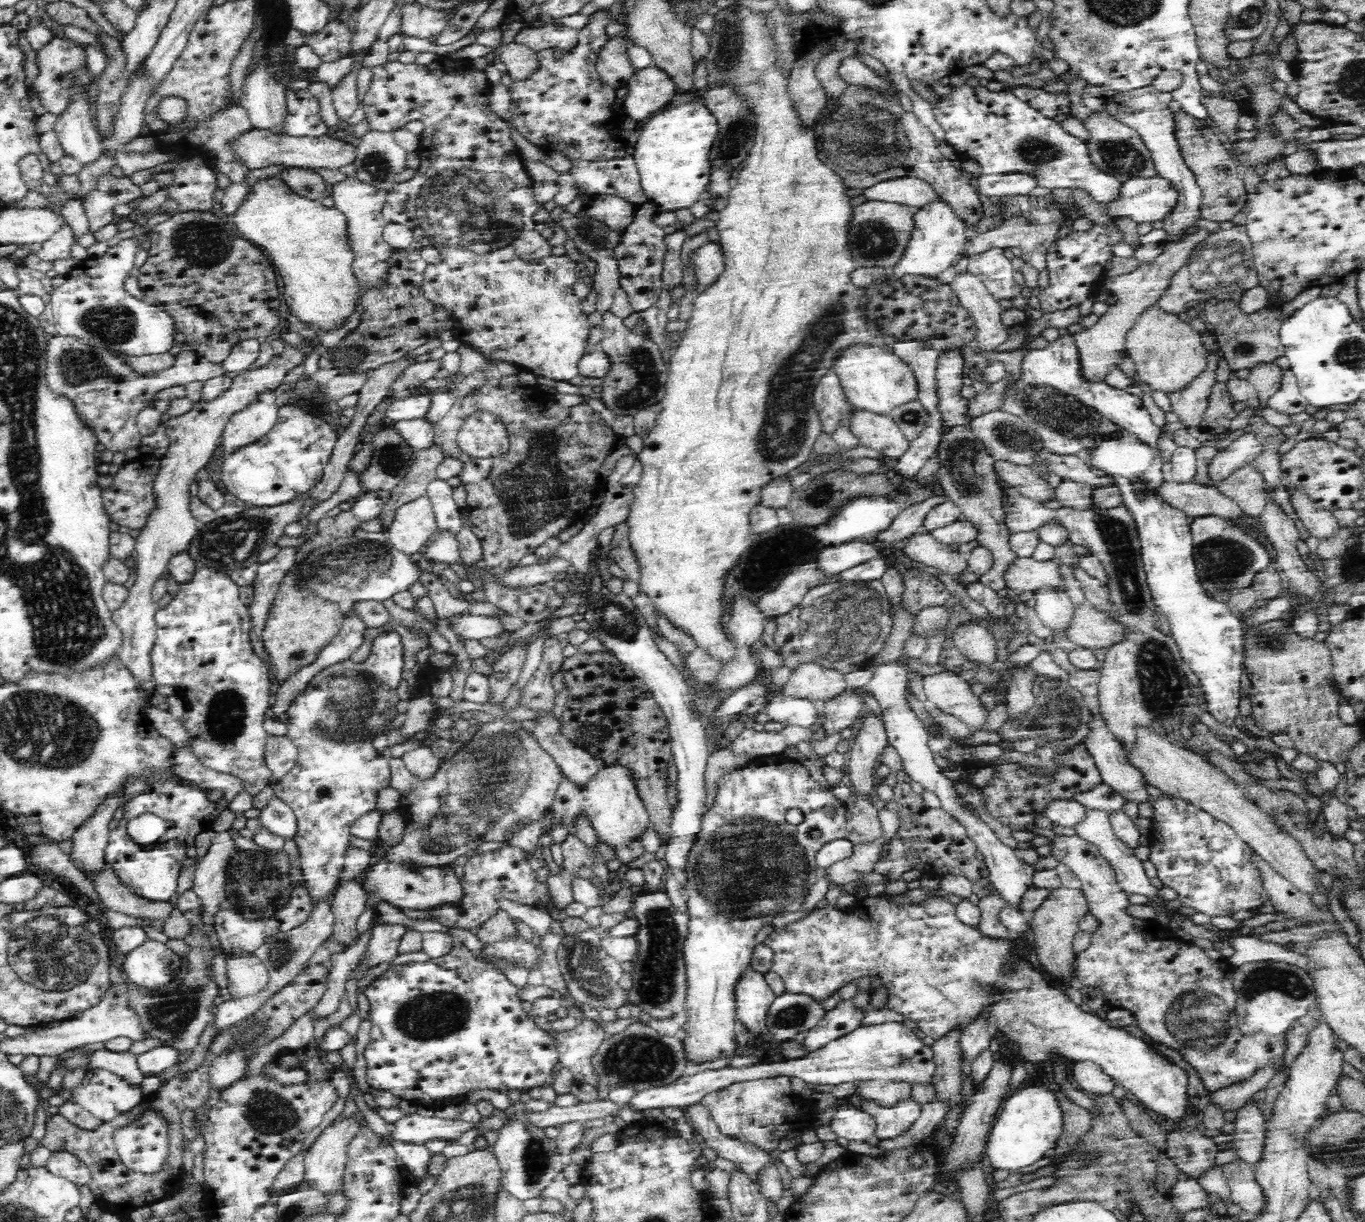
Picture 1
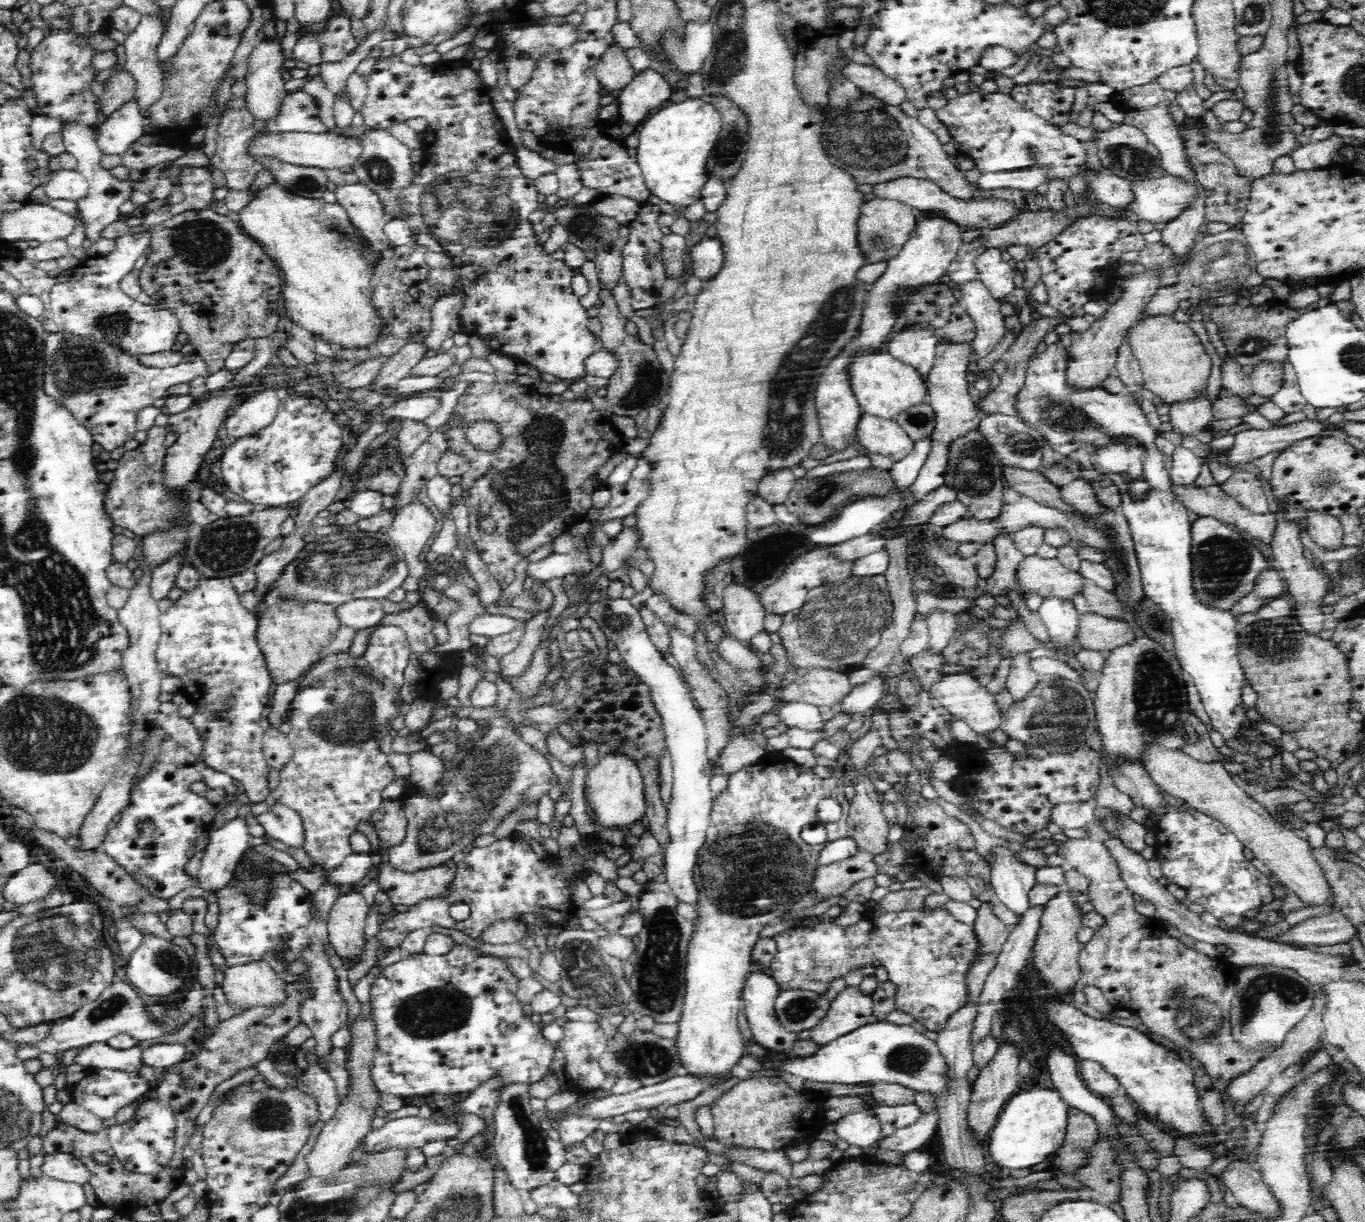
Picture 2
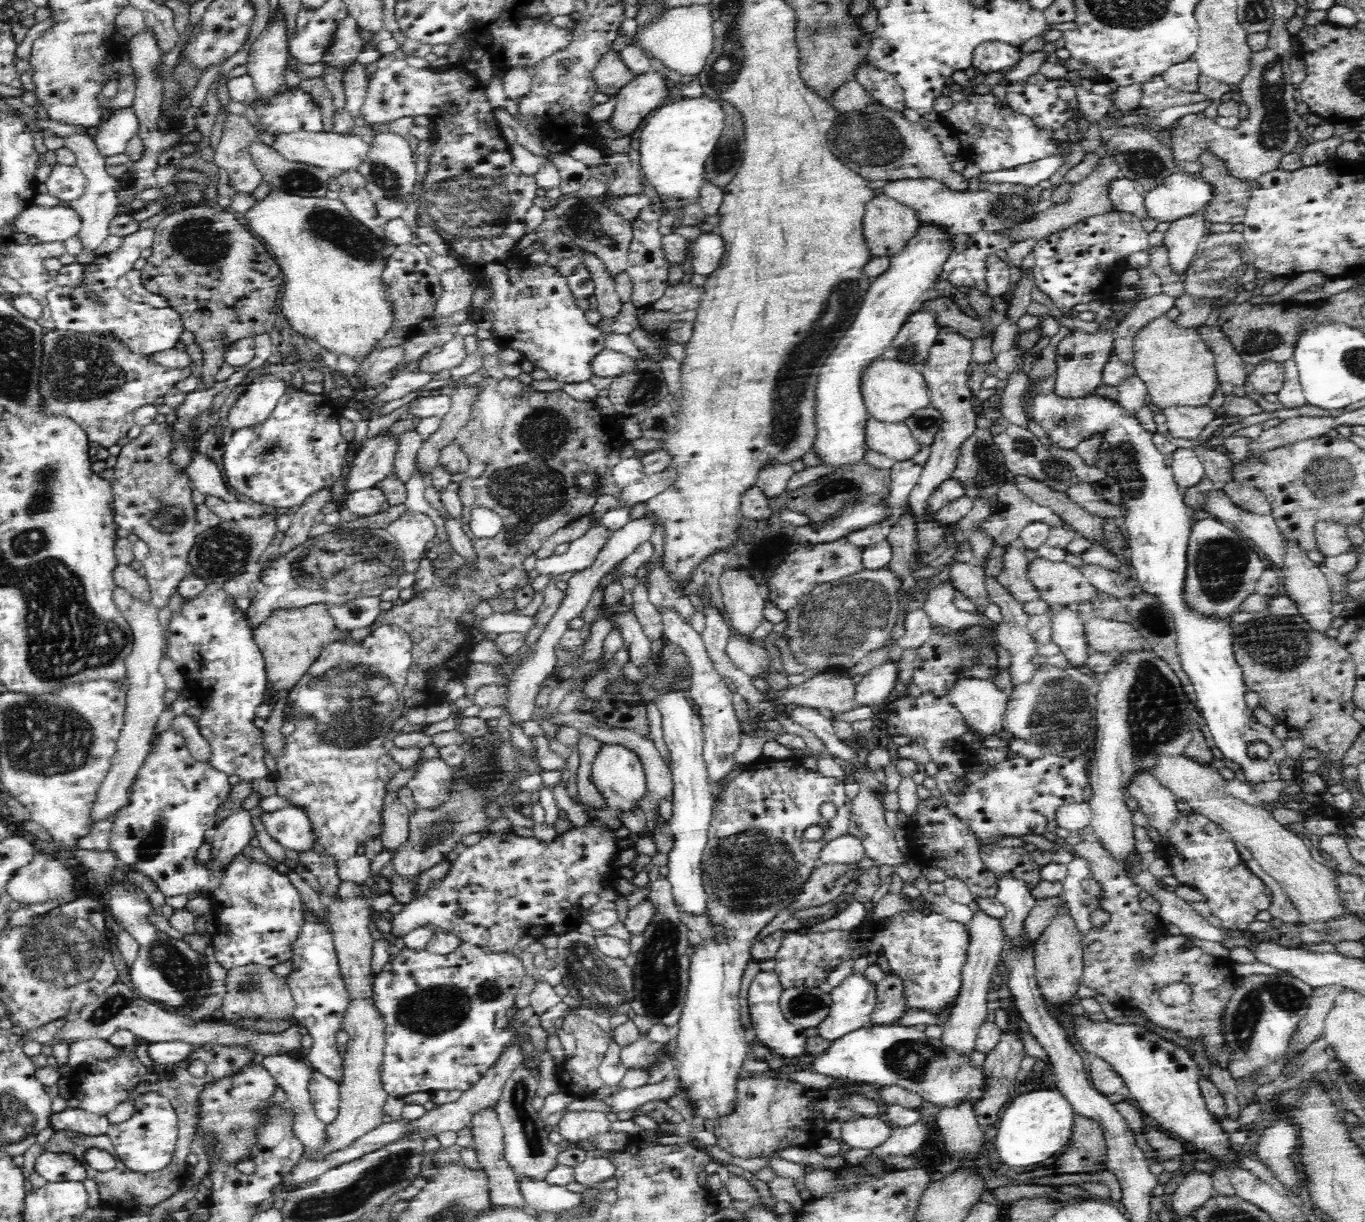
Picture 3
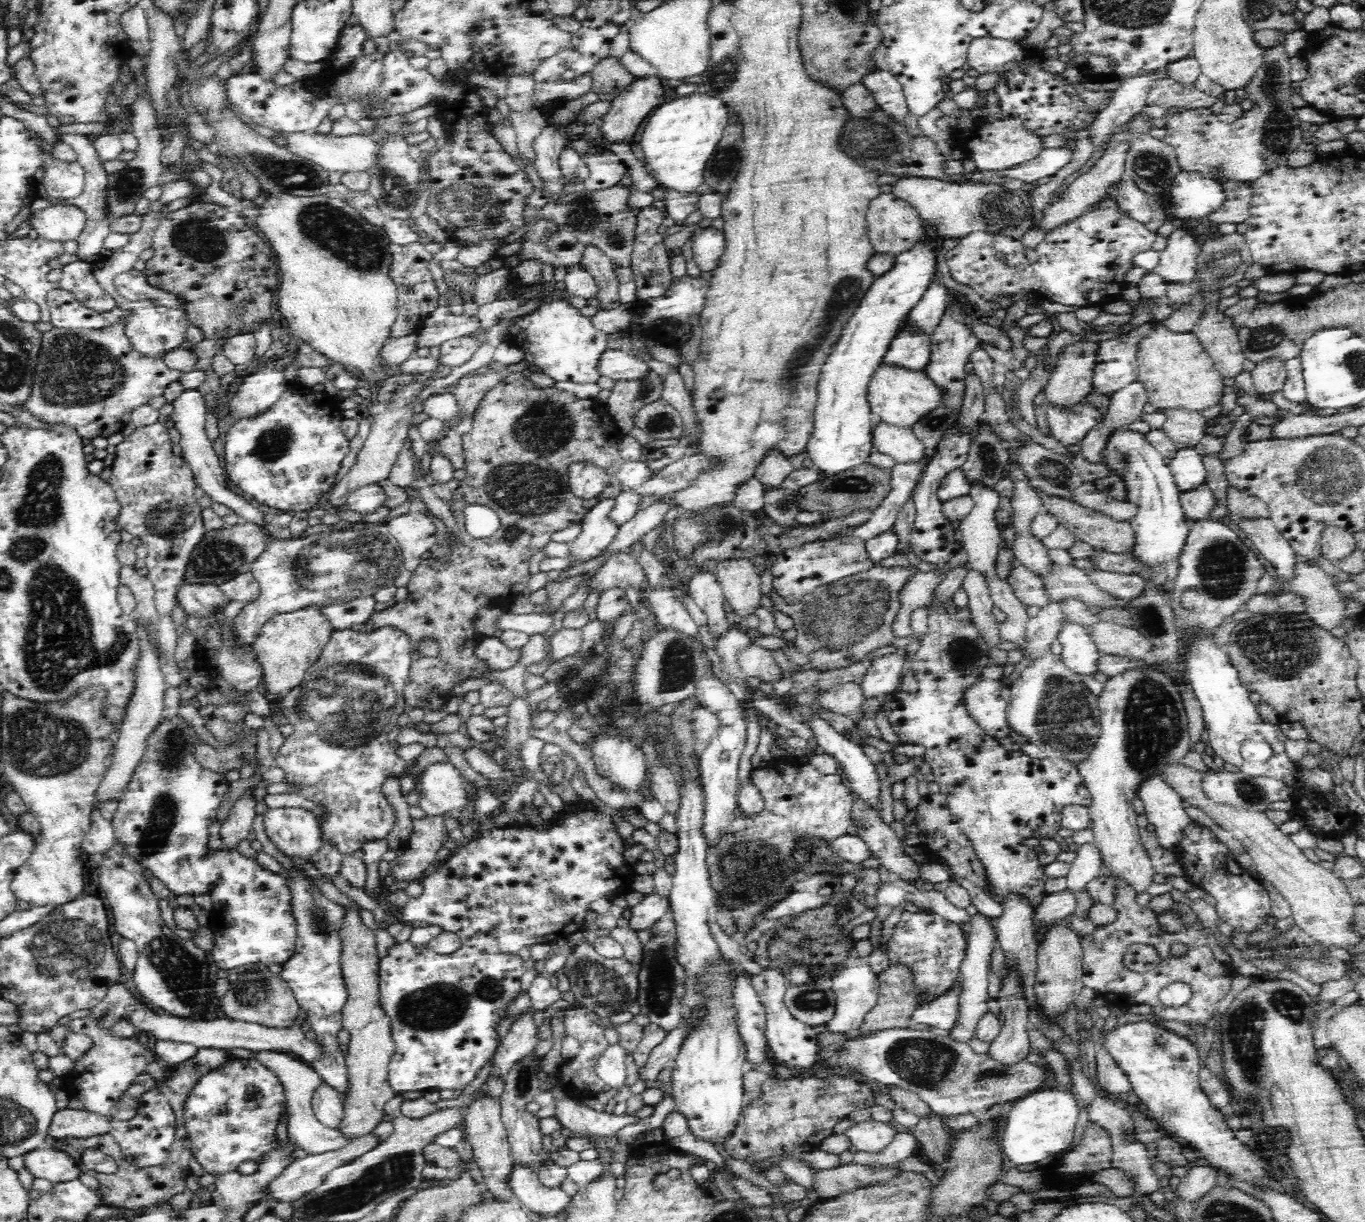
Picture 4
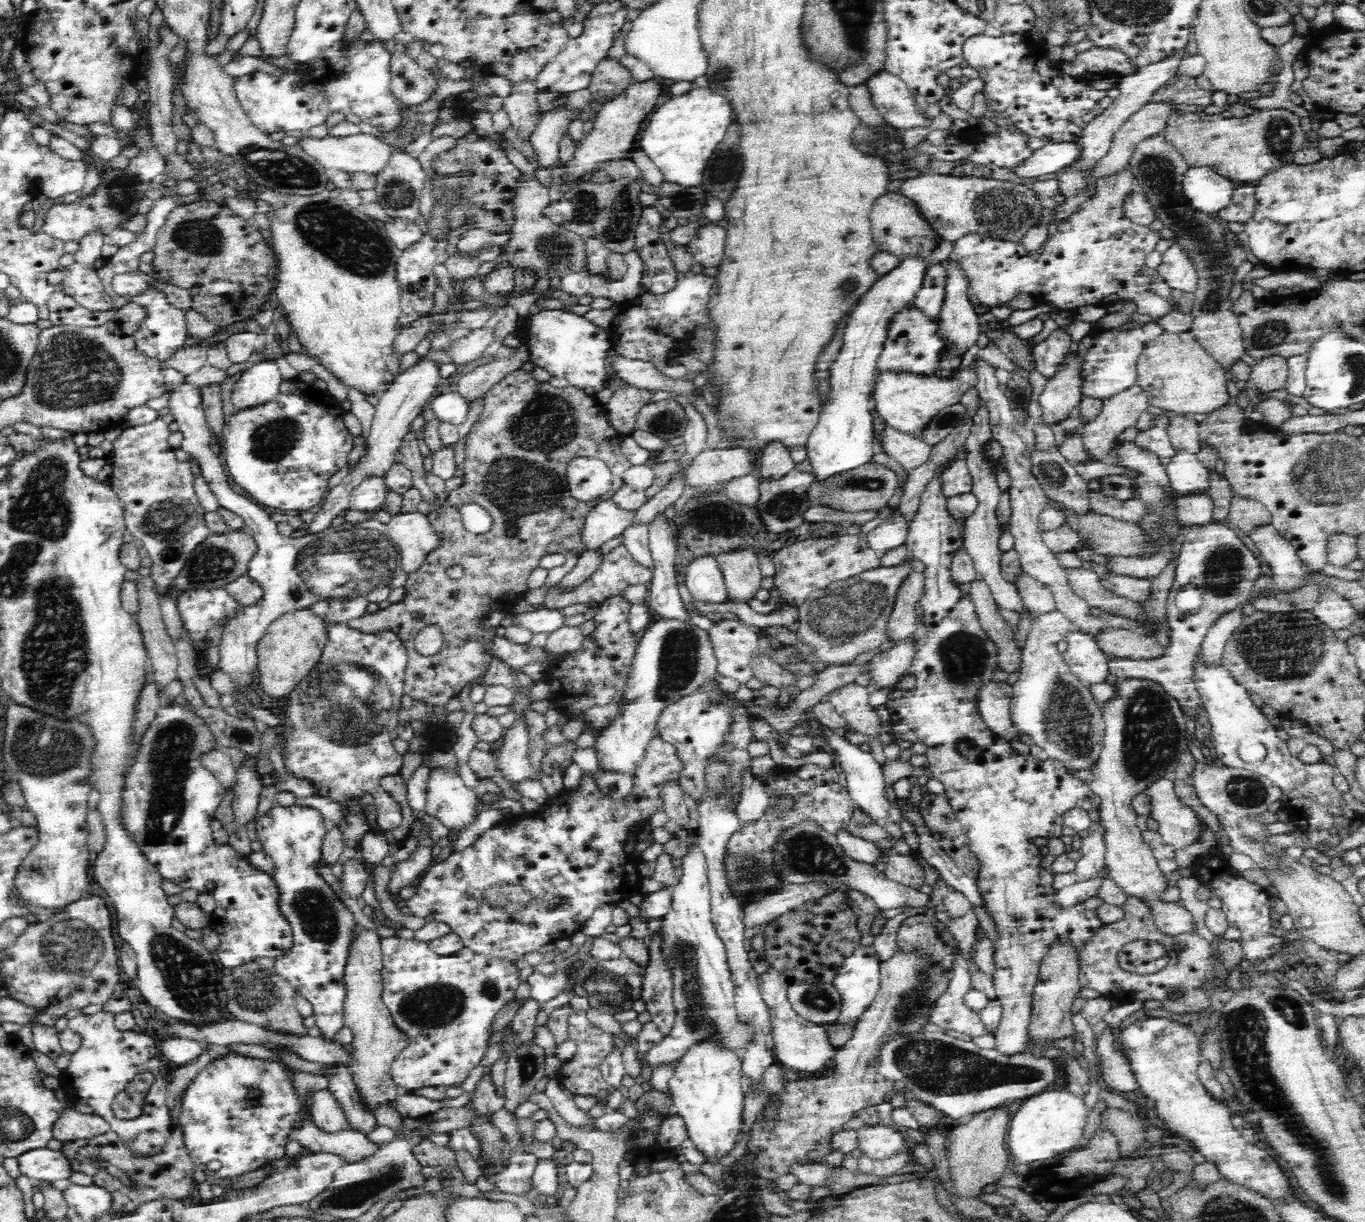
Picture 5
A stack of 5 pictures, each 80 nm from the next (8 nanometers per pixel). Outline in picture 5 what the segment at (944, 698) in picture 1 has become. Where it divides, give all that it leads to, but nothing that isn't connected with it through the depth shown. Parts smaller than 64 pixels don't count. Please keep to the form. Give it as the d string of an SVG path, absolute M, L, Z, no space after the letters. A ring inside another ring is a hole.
M990 681L976 696L977 710L986 727L1004 740L1018 739L1020 732L1010 719L1013 686L1006 681Z

